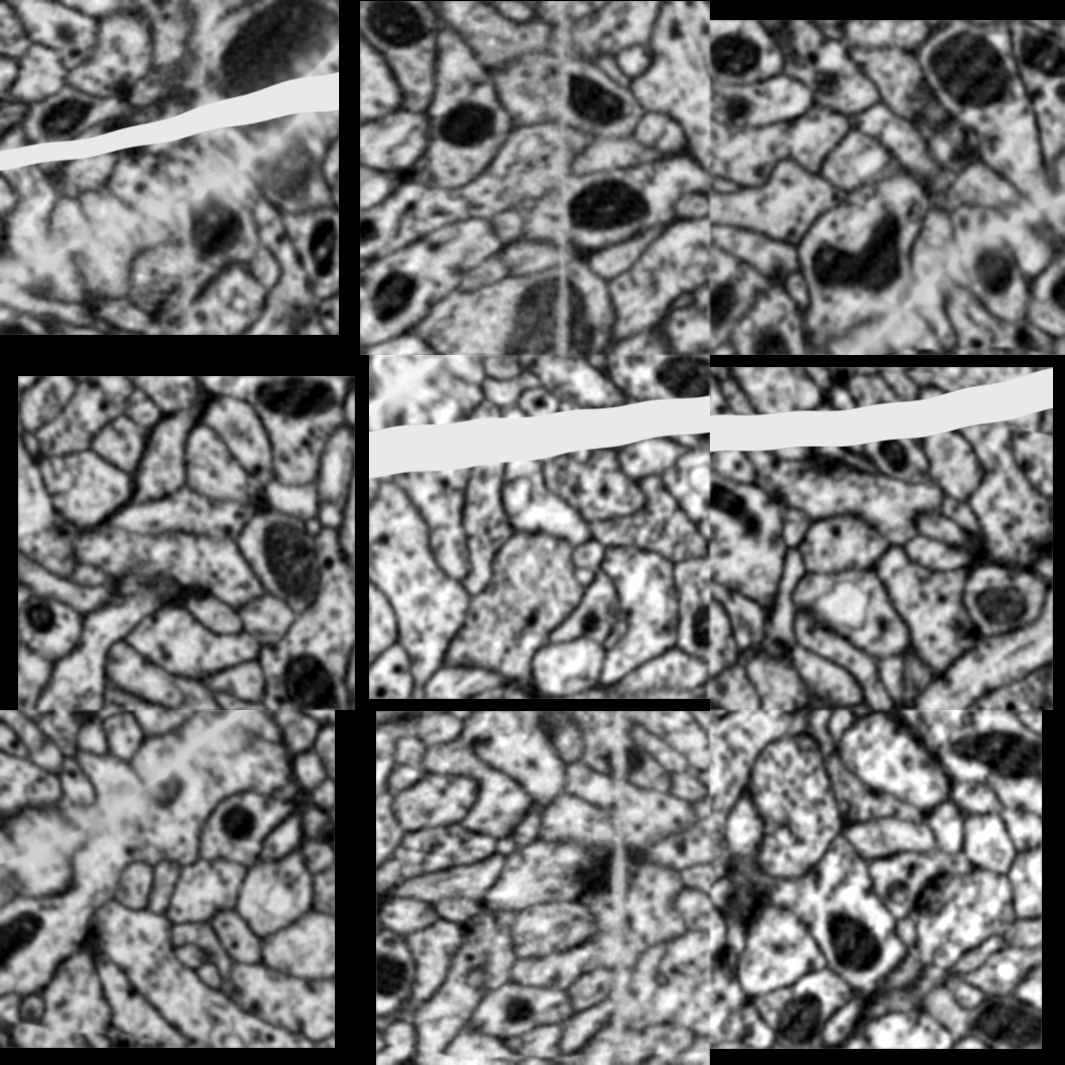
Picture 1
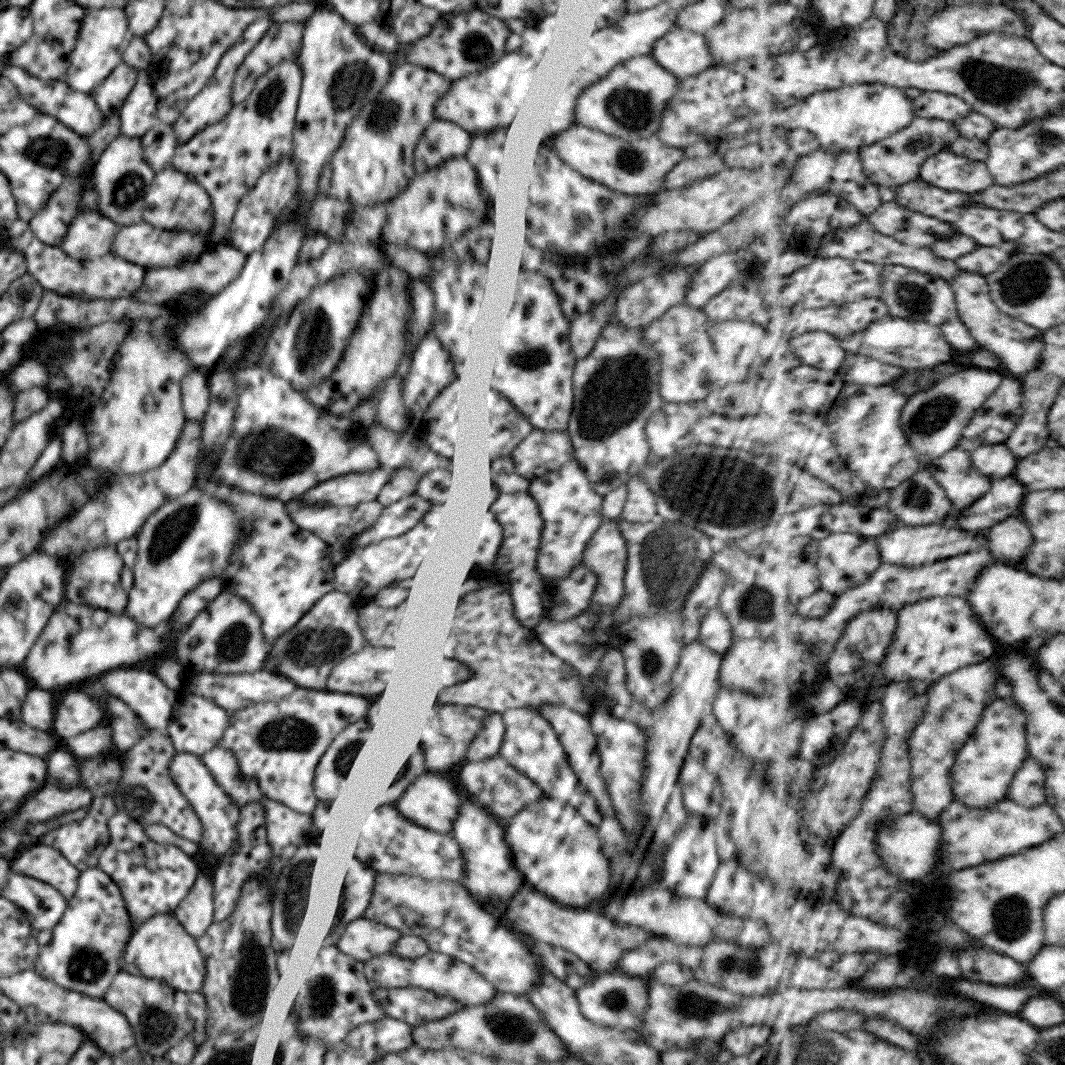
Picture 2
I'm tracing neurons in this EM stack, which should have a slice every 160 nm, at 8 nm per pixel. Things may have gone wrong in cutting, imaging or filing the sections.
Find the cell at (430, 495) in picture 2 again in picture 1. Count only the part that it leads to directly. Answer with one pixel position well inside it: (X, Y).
(537, 404)

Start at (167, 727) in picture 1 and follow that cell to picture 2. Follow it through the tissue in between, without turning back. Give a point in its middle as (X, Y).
(105, 35)

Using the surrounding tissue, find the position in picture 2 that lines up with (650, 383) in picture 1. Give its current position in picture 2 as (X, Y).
(300, 462)

